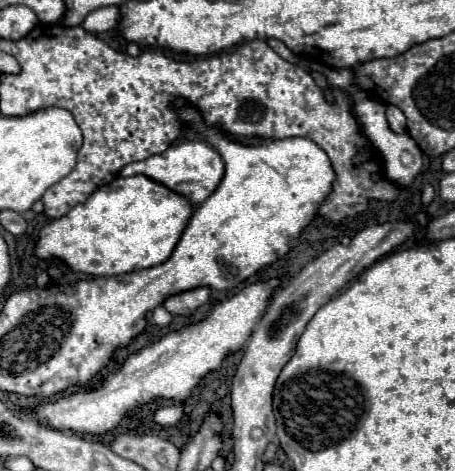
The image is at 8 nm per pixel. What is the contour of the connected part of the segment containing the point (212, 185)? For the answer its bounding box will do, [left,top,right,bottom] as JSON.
[121,140,225,206]

